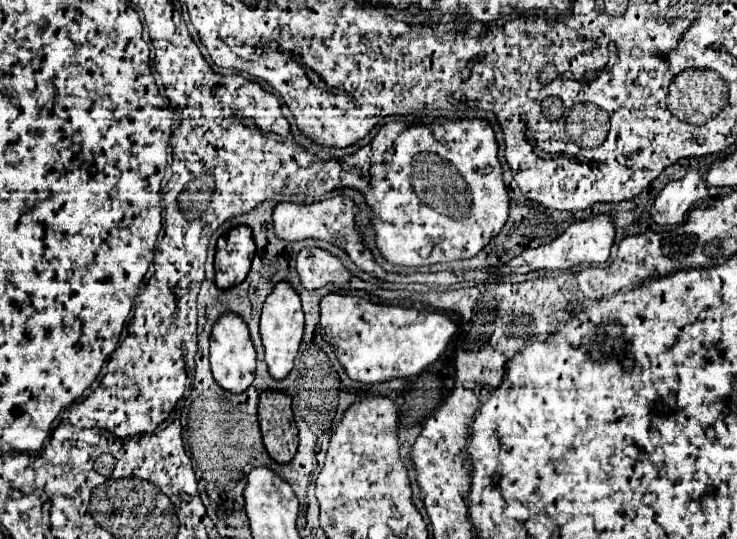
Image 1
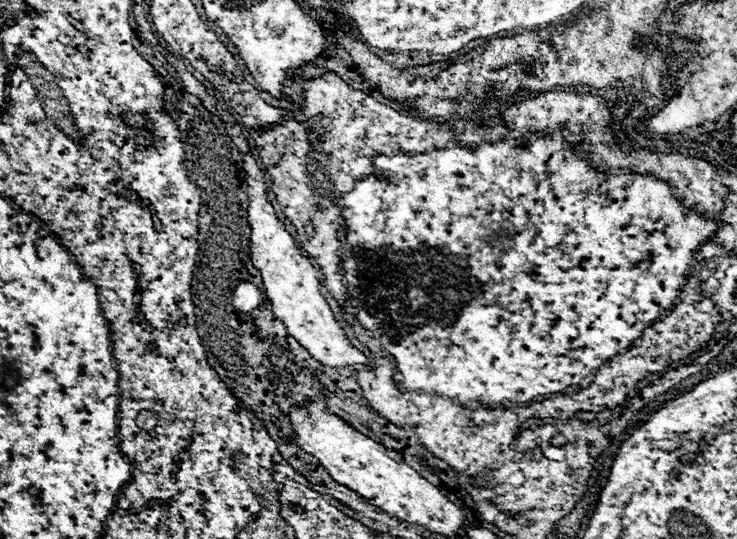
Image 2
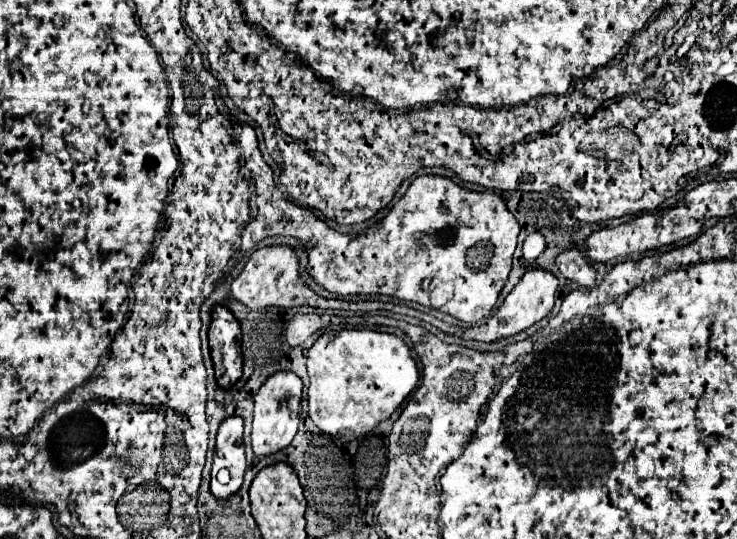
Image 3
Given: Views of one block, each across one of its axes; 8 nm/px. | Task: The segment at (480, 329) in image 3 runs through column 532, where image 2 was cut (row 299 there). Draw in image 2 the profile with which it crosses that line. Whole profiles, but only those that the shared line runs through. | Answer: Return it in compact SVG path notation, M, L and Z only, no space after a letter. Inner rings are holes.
M246 180L248 194L248 224L250 224L250 258L252 266L260 270L268 300L272 304L272 312L284 322L290 336L304 346L314 360L324 366L340 368L348 364L370 364L368 358L356 350L338 322L332 316L328 302L320 294L320 282L316 278L316 270L308 258L300 254L294 244L294 238L286 232L284 224L278 220L272 204L266 200L264 184L258 180Z

